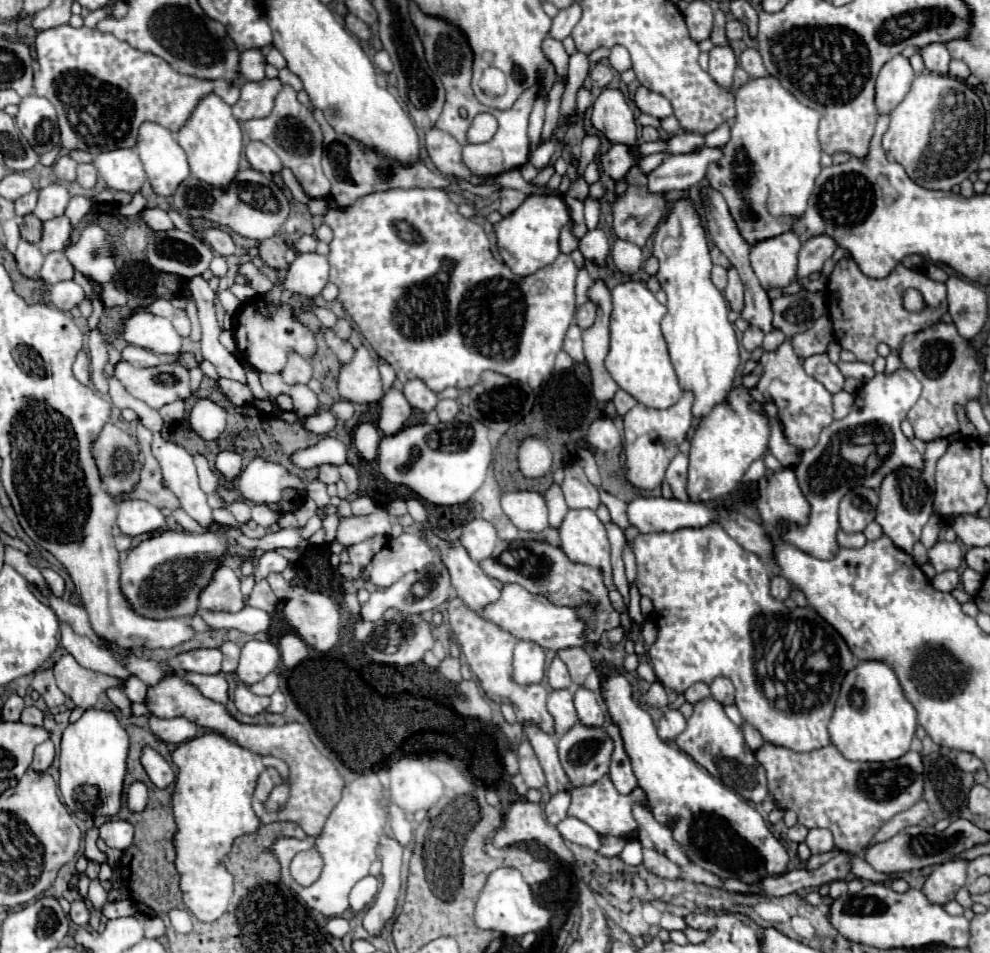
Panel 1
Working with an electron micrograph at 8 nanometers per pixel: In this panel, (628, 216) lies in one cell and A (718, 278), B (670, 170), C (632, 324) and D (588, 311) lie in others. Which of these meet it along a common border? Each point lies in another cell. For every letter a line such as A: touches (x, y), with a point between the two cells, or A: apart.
A: apart
B: touches (651, 190)
C: apart
D: apart

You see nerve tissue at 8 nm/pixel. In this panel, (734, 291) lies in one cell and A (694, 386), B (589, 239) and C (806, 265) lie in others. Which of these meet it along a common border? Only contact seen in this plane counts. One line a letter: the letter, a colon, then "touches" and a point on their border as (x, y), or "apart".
A: touches (725, 300)
B: apart
C: apart

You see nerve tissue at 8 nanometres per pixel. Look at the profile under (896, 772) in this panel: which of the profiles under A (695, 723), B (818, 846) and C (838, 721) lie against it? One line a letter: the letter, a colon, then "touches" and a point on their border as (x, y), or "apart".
A: touches (764, 771)
B: touches (827, 830)
C: touches (865, 761)

